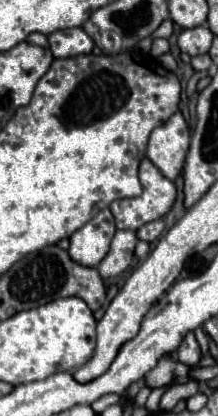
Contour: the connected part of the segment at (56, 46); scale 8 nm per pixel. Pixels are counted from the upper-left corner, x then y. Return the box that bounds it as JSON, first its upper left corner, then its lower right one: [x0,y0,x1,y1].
[48,27,94,59]

